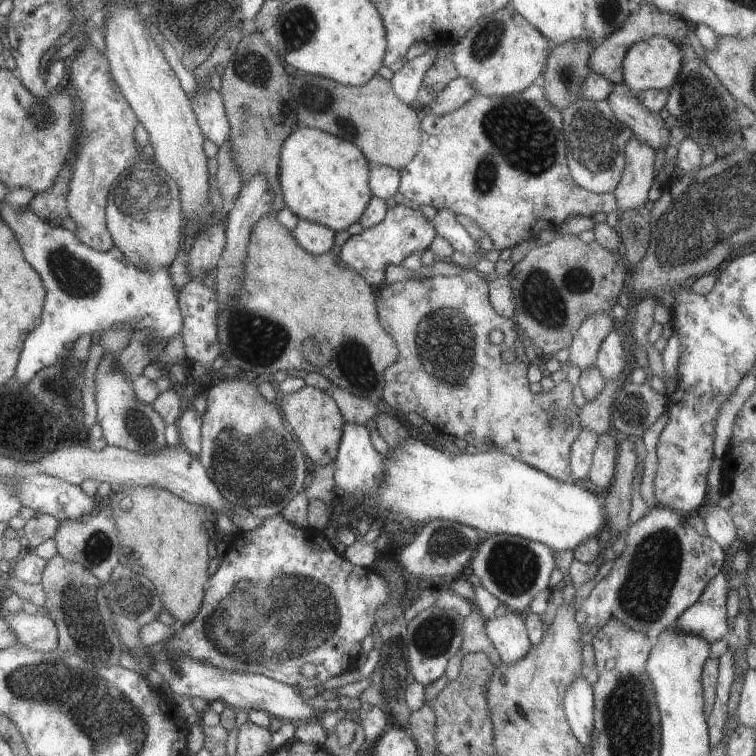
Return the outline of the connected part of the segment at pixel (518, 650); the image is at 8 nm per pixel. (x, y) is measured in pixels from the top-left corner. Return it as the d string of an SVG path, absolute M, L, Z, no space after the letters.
M508 610L504 616L487 620L486 628L504 664L522 660L533 646L528 638L524 613Z

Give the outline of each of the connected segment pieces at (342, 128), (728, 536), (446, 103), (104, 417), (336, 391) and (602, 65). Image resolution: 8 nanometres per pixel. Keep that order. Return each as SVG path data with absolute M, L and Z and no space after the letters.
M299 72L296 78L291 78L291 86L299 120L307 127L324 130L342 140L352 142L366 155L370 165L388 165L402 170L416 156L422 136L421 121L412 106L396 96L390 79L384 79L377 73L366 84L353 87L323 76Z
M719 504L709 506L708 511L703 514L702 520L706 526L709 537L713 538L724 550L730 548L736 540L736 524L732 516Z
M458 76L436 95L436 98L432 100L432 104L429 104L426 110L431 111L436 116L442 116L446 112L464 106L477 94L476 90L472 88L472 84L464 76Z
M118 352L102 354L96 372L96 427L103 430L104 442L107 445L126 448L132 452L160 452L166 446L164 430L167 424L162 416L154 410L154 404L142 404L134 394L134 376L126 376L116 360Z
M338 386L332 389L332 395L330 394L330 396L338 405L346 422L364 425L379 412L376 404L366 398L358 398L352 392Z
M643 1L639 5L633 5L630 8L630 14L628 14L626 22L620 28L616 28L609 36L606 36L592 50L588 66L590 66L592 72L602 74L606 80L611 80L615 84L624 84L622 62L624 62L624 56L626 56L626 52L630 50L632 44L636 44L636 42L640 42L644 38L650 38L650 36L666 36L666 38L680 43L690 34L690 30L695 30L695 28L696 25L692 24L692 22L686 22L686 20L682 20L682 18L670 14L670 12L662 12L662 10L656 9L648 1Z

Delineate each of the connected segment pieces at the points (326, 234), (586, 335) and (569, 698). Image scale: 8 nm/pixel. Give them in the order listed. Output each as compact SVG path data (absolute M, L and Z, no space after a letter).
M298 219L298 225L291 232L298 245L316 256L330 252L334 246L336 231L309 220Z
M612 313L590 314L578 330L570 344L567 366L575 365L581 370L594 366L604 338L617 326Z
M586 677L574 678L564 697L564 710L568 724L582 744L584 752L592 748L592 732L594 732L594 691Z

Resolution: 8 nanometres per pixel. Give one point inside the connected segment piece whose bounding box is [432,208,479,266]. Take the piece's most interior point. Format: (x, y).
(445, 223)

